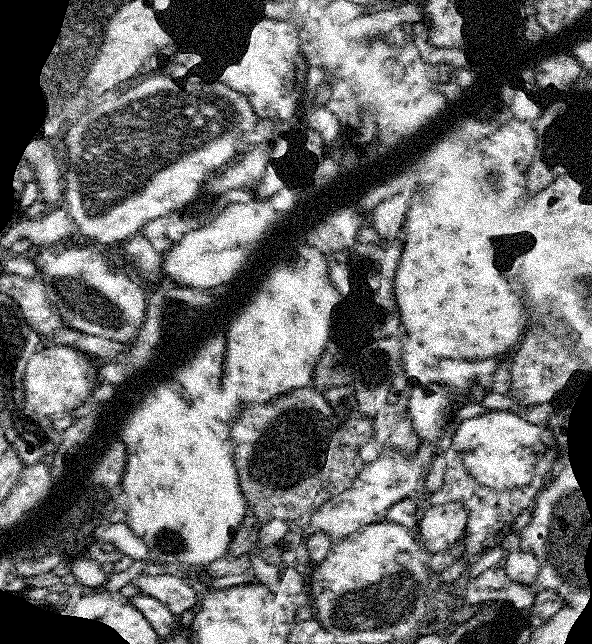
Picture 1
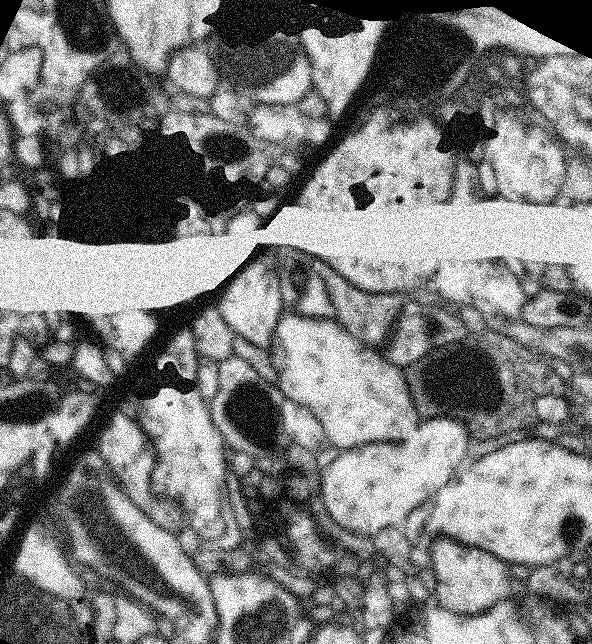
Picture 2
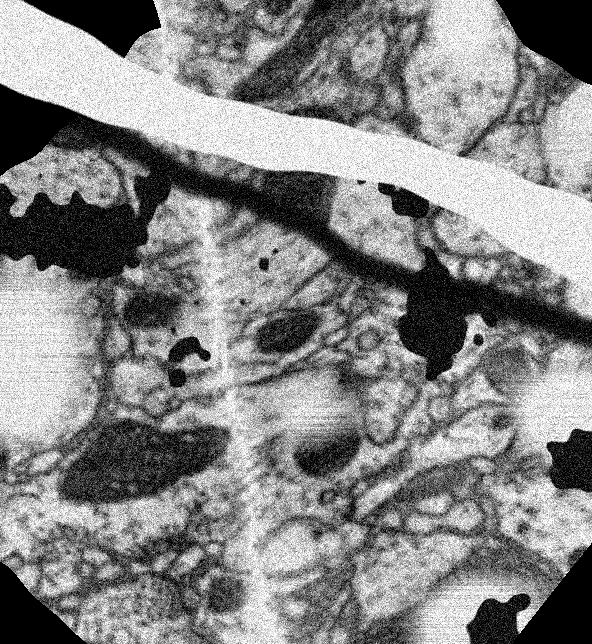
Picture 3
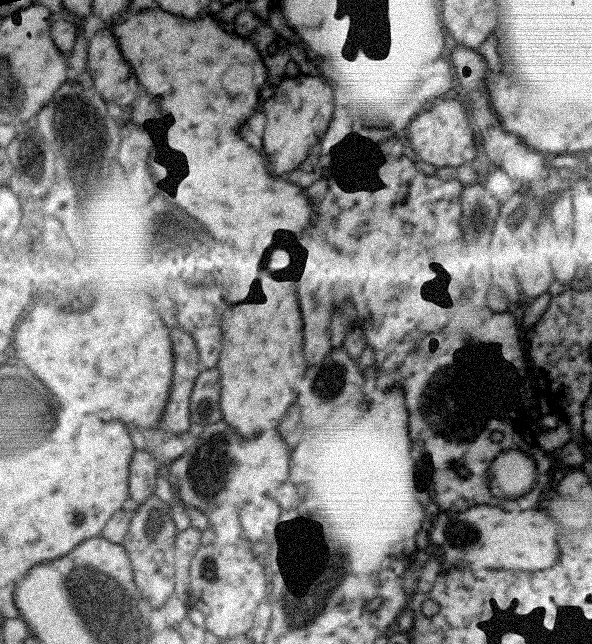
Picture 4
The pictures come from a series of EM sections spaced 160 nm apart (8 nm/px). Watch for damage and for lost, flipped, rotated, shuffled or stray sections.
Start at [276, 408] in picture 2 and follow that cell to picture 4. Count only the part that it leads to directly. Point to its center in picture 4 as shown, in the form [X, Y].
[325, 387]

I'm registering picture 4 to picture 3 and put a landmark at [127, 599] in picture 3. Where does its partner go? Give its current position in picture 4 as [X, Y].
[432, 623]

